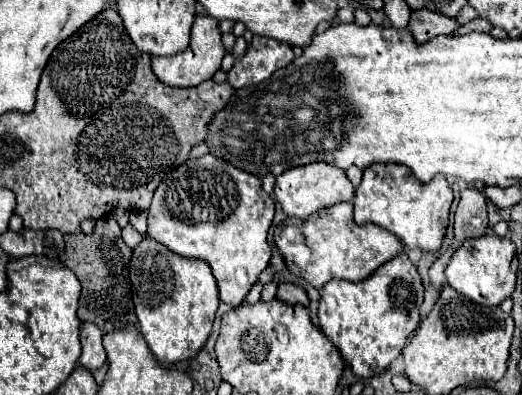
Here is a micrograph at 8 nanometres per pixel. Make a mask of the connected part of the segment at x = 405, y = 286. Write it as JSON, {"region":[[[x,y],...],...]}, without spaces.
{"region":[[[399,254],[393,260],[379,266],[363,282],[333,280],[321,288],[319,300],[319,326],[325,336],[339,346],[341,356],[351,364],[353,374],[359,378],[371,378],[375,372],[383,372],[391,360],[395,360],[409,334],[421,320],[423,284],[417,268],[407,254]]]}

